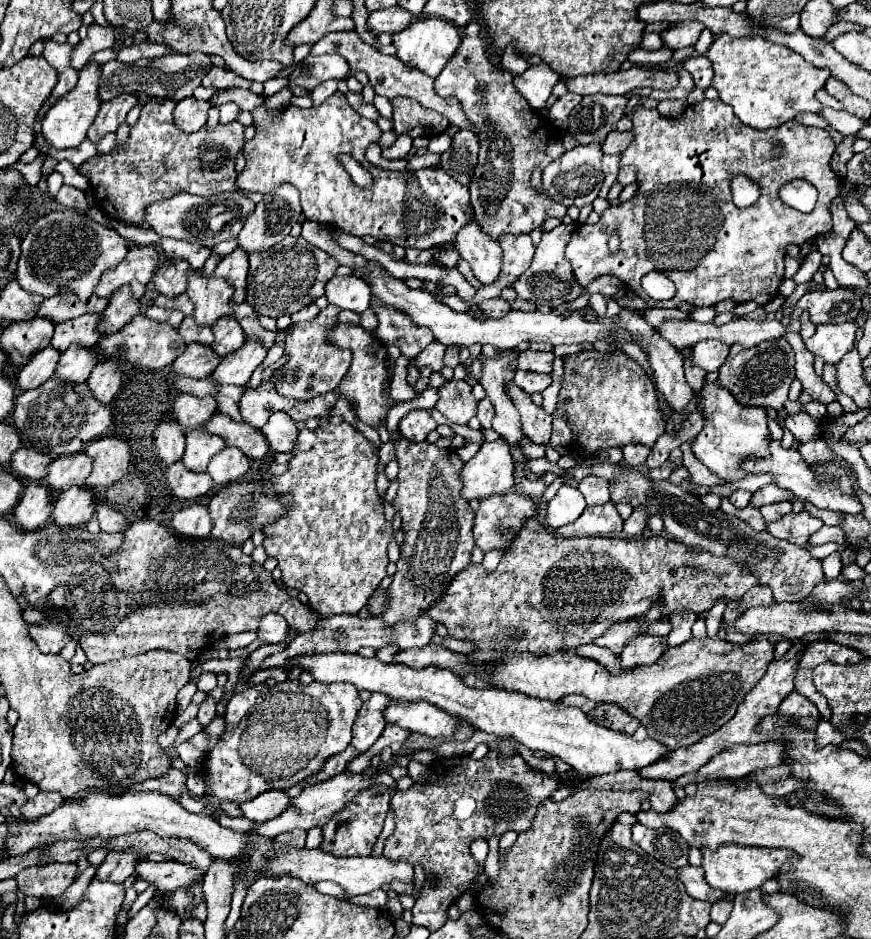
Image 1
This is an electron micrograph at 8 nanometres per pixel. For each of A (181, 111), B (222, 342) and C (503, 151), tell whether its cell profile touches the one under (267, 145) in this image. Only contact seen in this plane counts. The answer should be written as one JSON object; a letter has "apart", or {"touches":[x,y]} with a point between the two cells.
{"A":"apart","B":"apart","C":{"touches":[469,201]}}

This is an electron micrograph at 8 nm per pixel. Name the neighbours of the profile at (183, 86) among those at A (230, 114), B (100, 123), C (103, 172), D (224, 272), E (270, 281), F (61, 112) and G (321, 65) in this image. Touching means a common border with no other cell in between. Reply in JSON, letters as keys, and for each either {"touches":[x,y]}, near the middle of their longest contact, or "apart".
{"A":"apart","B":{"touches":[120,93]},"C":{"touches":[166,98]},"D":"apart","E":"apart","F":{"touches":[98,84]},"G":"apart"}

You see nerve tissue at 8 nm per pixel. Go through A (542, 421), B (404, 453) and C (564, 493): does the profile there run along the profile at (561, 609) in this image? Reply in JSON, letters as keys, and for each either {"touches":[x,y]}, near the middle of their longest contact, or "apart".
{"A":"apart","B":{"touches":[446,587]},"C":{"touches":[545,524]}}

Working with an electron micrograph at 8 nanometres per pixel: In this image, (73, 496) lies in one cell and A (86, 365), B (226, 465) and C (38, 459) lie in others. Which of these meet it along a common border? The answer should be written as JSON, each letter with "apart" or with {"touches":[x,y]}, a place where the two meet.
{"A":"apart","B":"apart","C":"apart"}

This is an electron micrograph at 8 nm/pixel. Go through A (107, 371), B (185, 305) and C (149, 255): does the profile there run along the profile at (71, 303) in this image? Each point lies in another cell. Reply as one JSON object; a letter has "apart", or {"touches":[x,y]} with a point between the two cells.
{"A":"apart","B":"apart","C":{"touches":[99,296]}}

